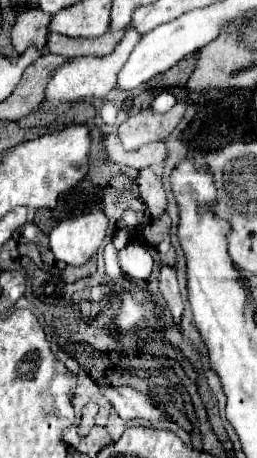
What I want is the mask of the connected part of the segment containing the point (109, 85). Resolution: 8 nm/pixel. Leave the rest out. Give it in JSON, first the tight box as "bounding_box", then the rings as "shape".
{"bounding_box":[38,28,142,112],"shape":[[[126,28],[126,36],[122,38],[122,42],[116,46],[116,50],[112,52],[112,56],[108,58],[72,58],[68,64],[60,66],[52,78],[48,80],[46,86],[46,100],[42,104],[42,108],[38,112],[48,112],[54,110],[56,106],[60,106],[62,102],[74,102],[78,98],[106,98],[110,90],[116,88],[116,74],[120,70],[120,66],[124,66],[124,62],[128,60],[128,54],[132,52],[132,48],[136,46],[136,42],[140,40],[142,34],[136,34],[134,30]]]}

